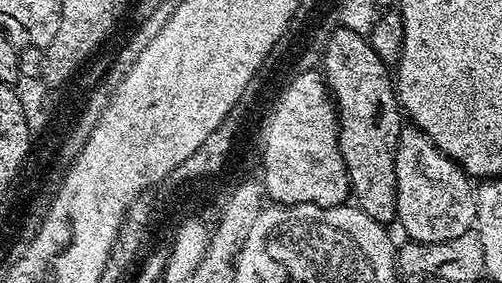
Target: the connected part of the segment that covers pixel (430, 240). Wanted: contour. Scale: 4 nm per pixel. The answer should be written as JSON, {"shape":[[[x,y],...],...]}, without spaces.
{"shape":[[[414,126],[403,127],[399,135],[395,165],[397,166],[396,221],[397,224],[400,224],[408,239],[415,240],[421,244],[436,244],[472,231],[476,223],[477,208],[472,179],[463,171],[463,167],[456,160],[450,160],[445,153],[437,150],[435,143],[420,128]]]}

